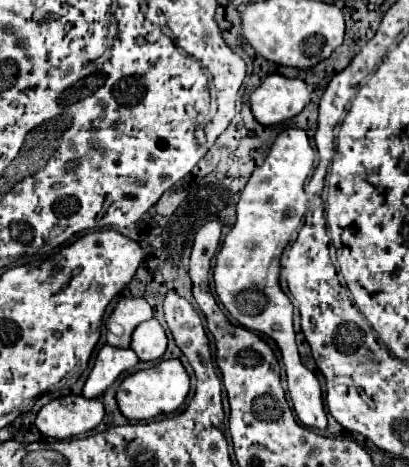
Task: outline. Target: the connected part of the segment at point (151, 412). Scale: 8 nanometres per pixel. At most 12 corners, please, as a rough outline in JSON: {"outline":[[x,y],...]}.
{"outline":[[180,360],[126,376],[116,392],[128,420],[176,412],[190,392]]}

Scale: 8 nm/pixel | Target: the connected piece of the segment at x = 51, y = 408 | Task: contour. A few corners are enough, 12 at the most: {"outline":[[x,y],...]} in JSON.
{"outline":[[62,396],[36,416],[36,428],[66,440],[94,430],[100,400]]}

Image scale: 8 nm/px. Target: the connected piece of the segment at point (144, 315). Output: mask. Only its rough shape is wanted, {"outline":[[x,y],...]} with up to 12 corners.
{"outline":[[124,298],[106,322],[110,346],[130,348],[132,332],[152,318],[144,298]]}

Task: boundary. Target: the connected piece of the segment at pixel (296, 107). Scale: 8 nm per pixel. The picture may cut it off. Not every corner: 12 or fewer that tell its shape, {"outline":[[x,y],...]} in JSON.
{"outline":[[270,74],[250,108],[264,124],[280,124],[310,102],[304,80]]}

